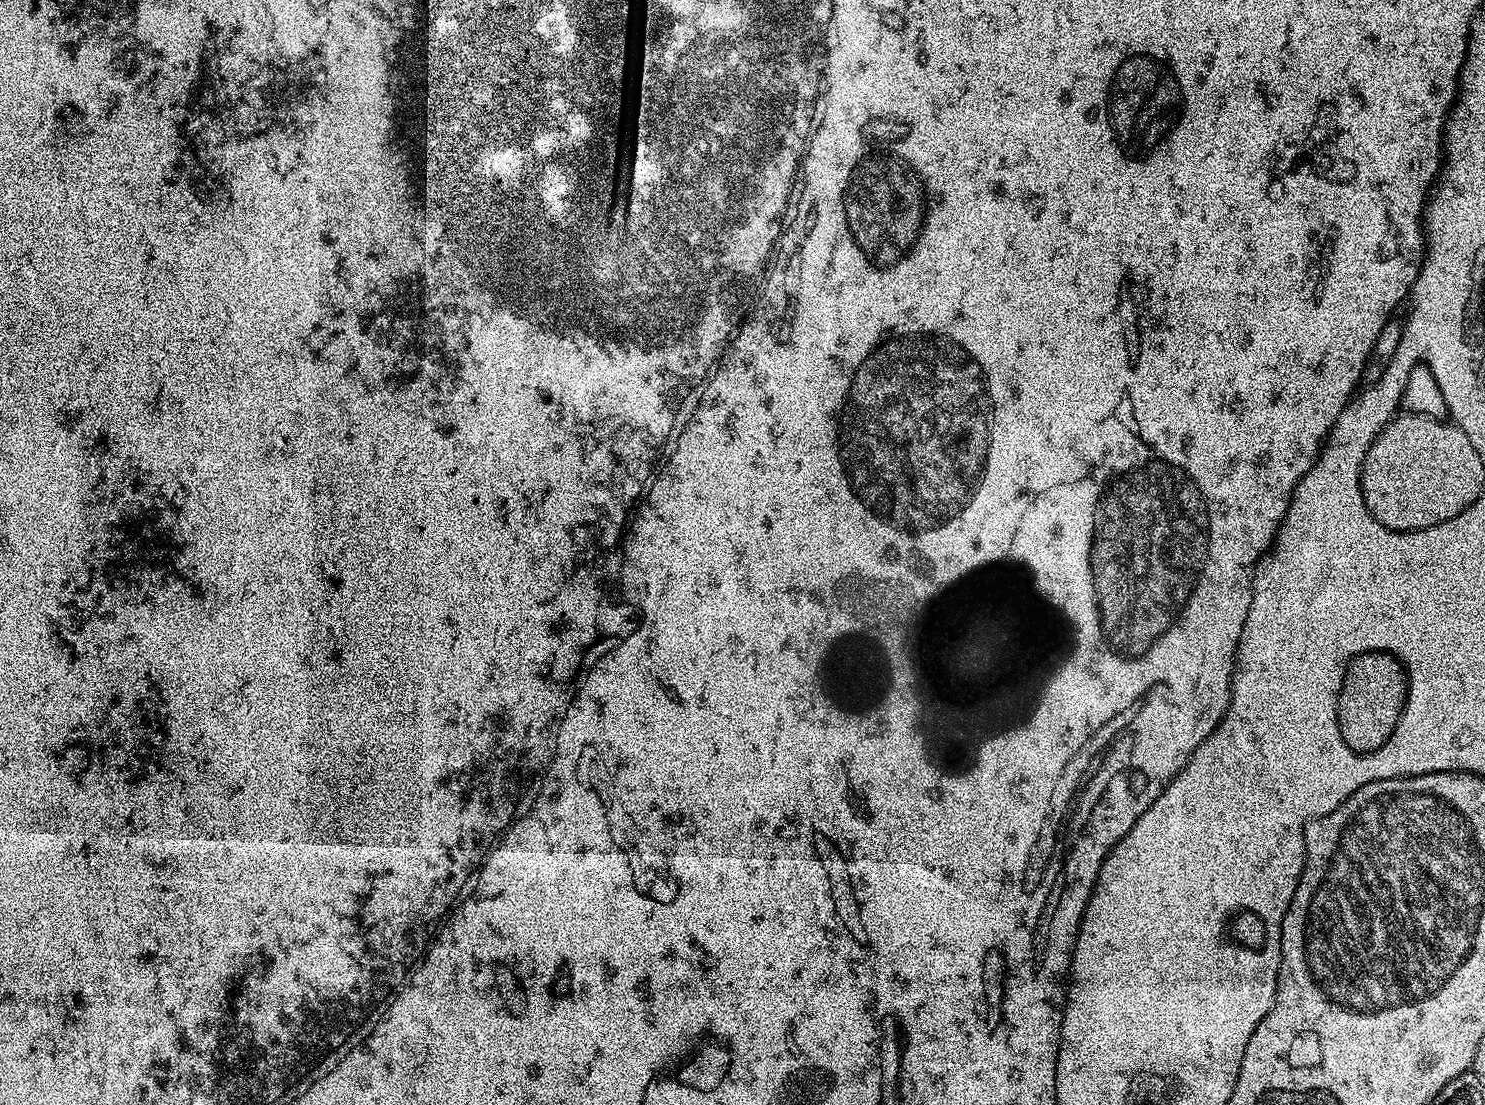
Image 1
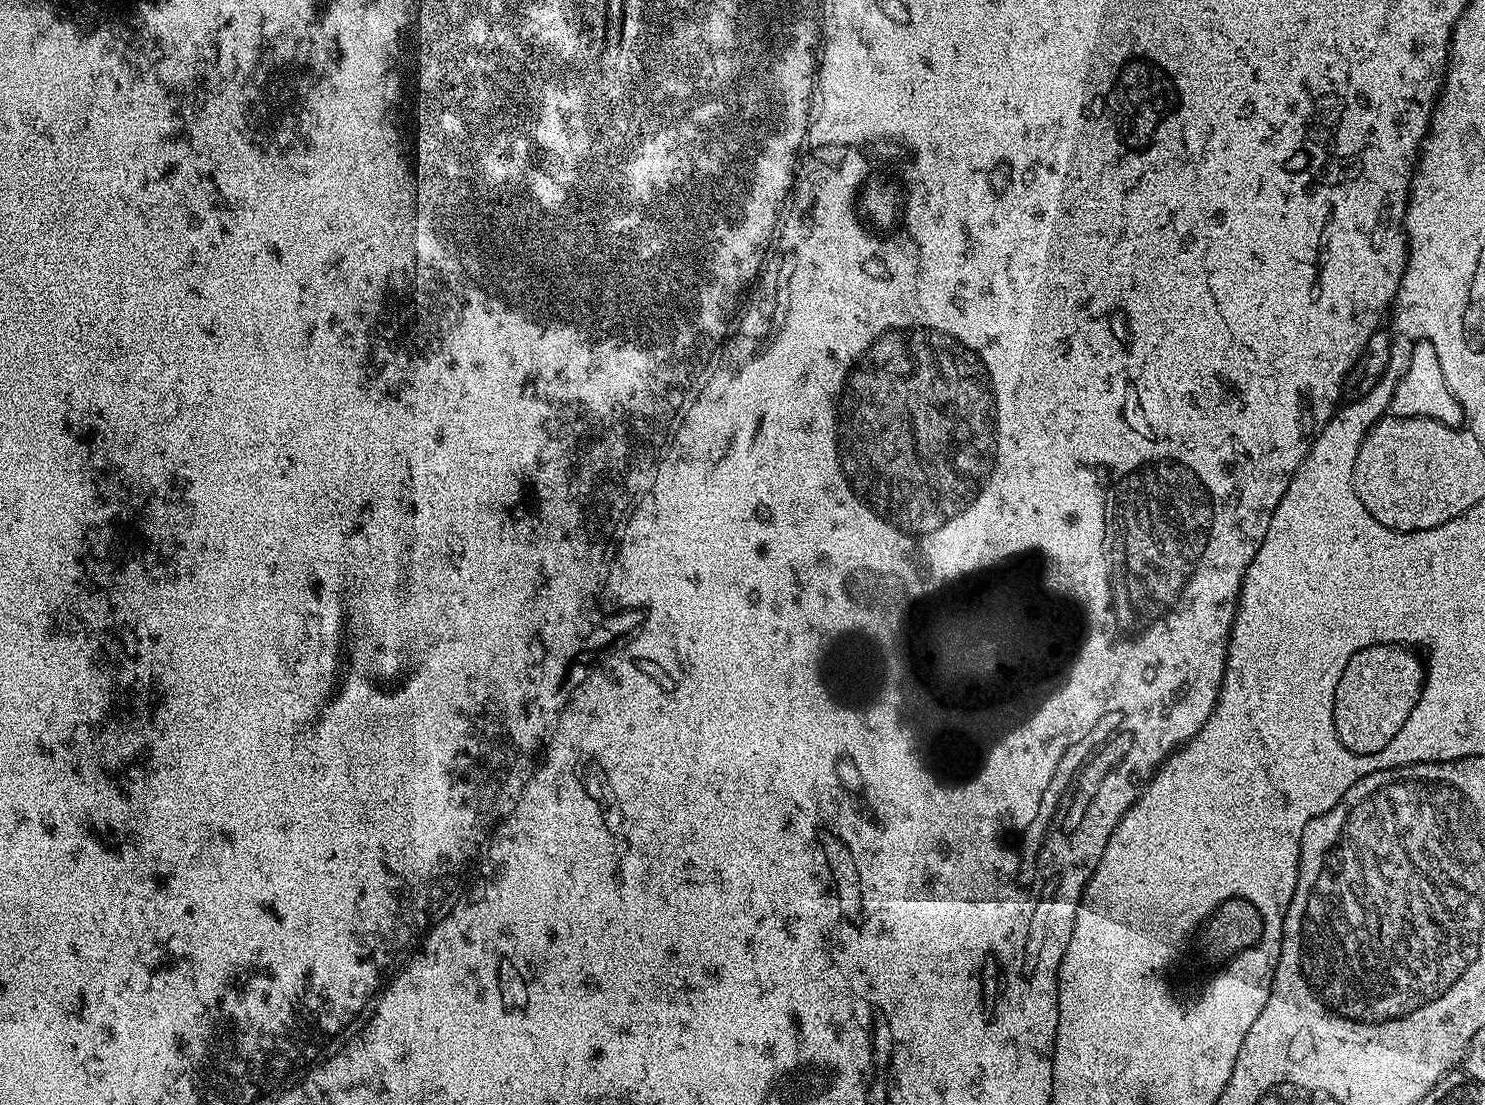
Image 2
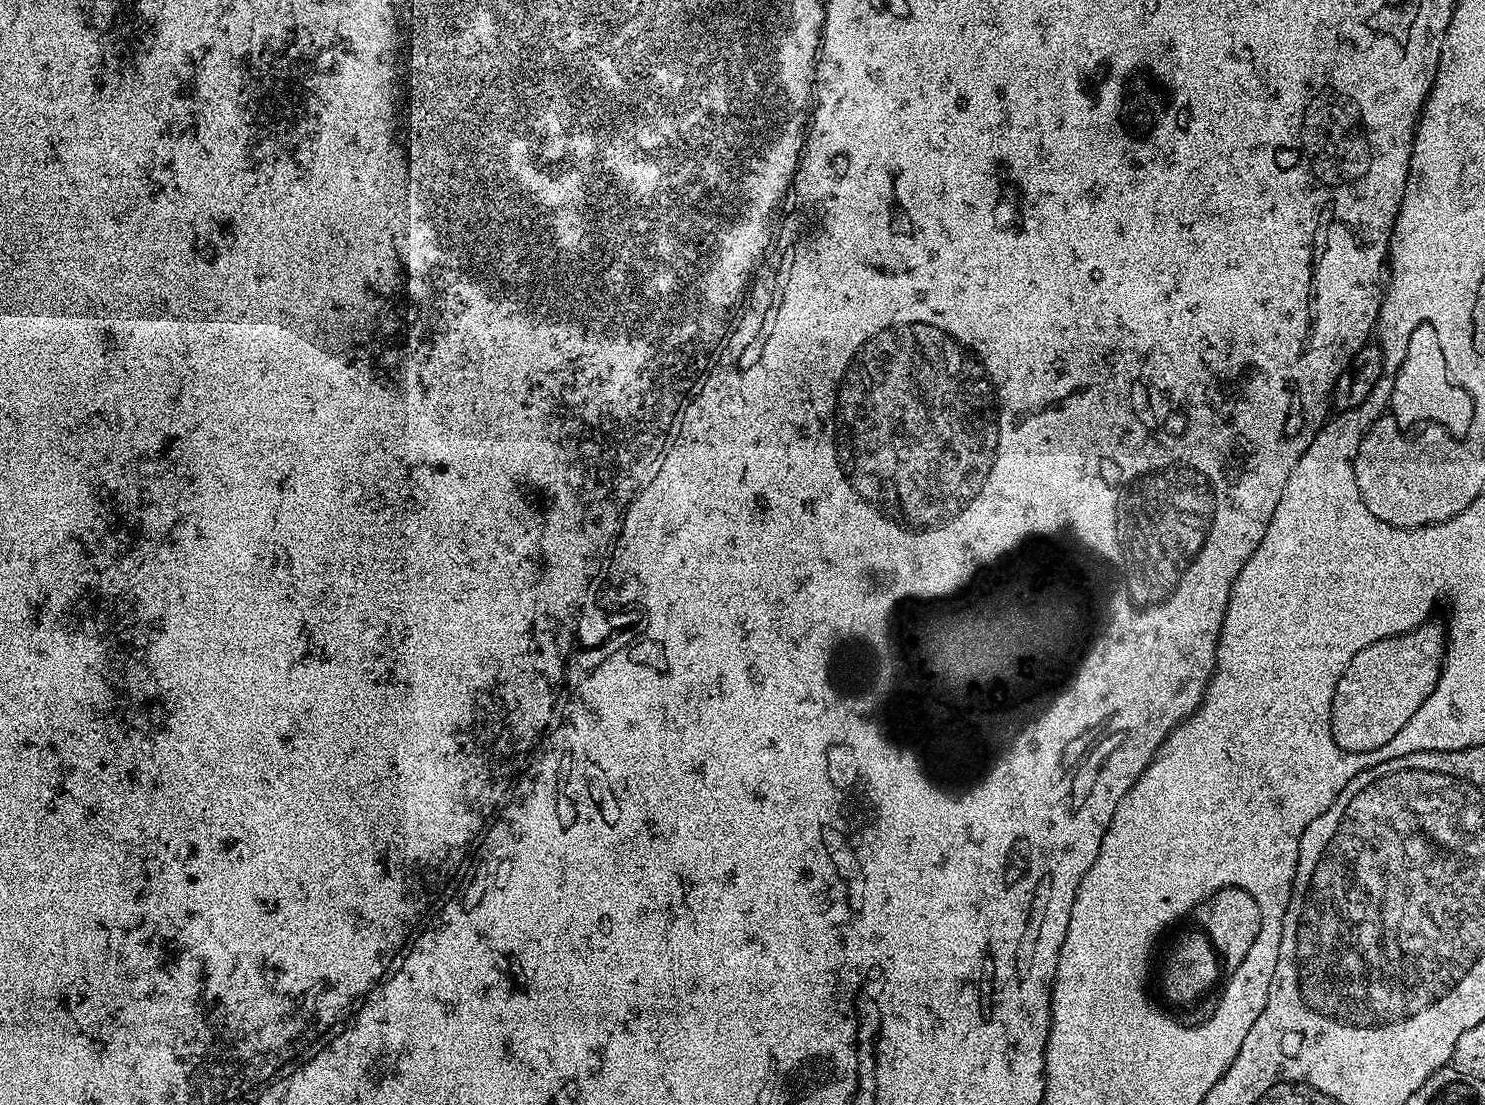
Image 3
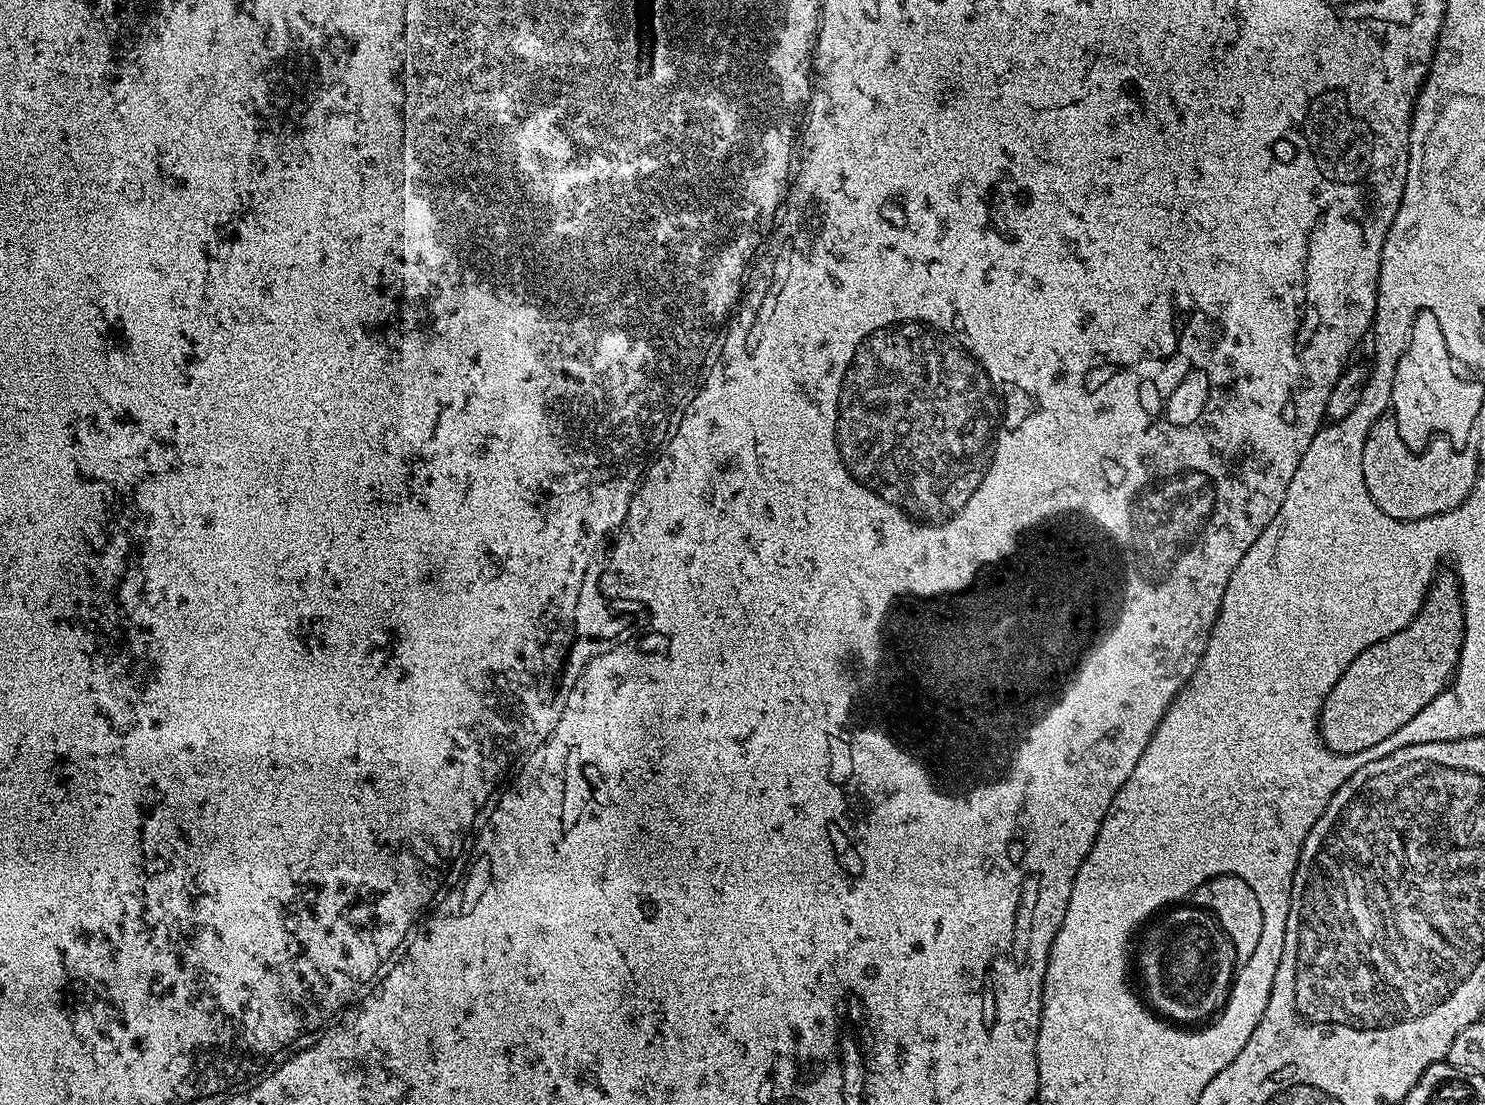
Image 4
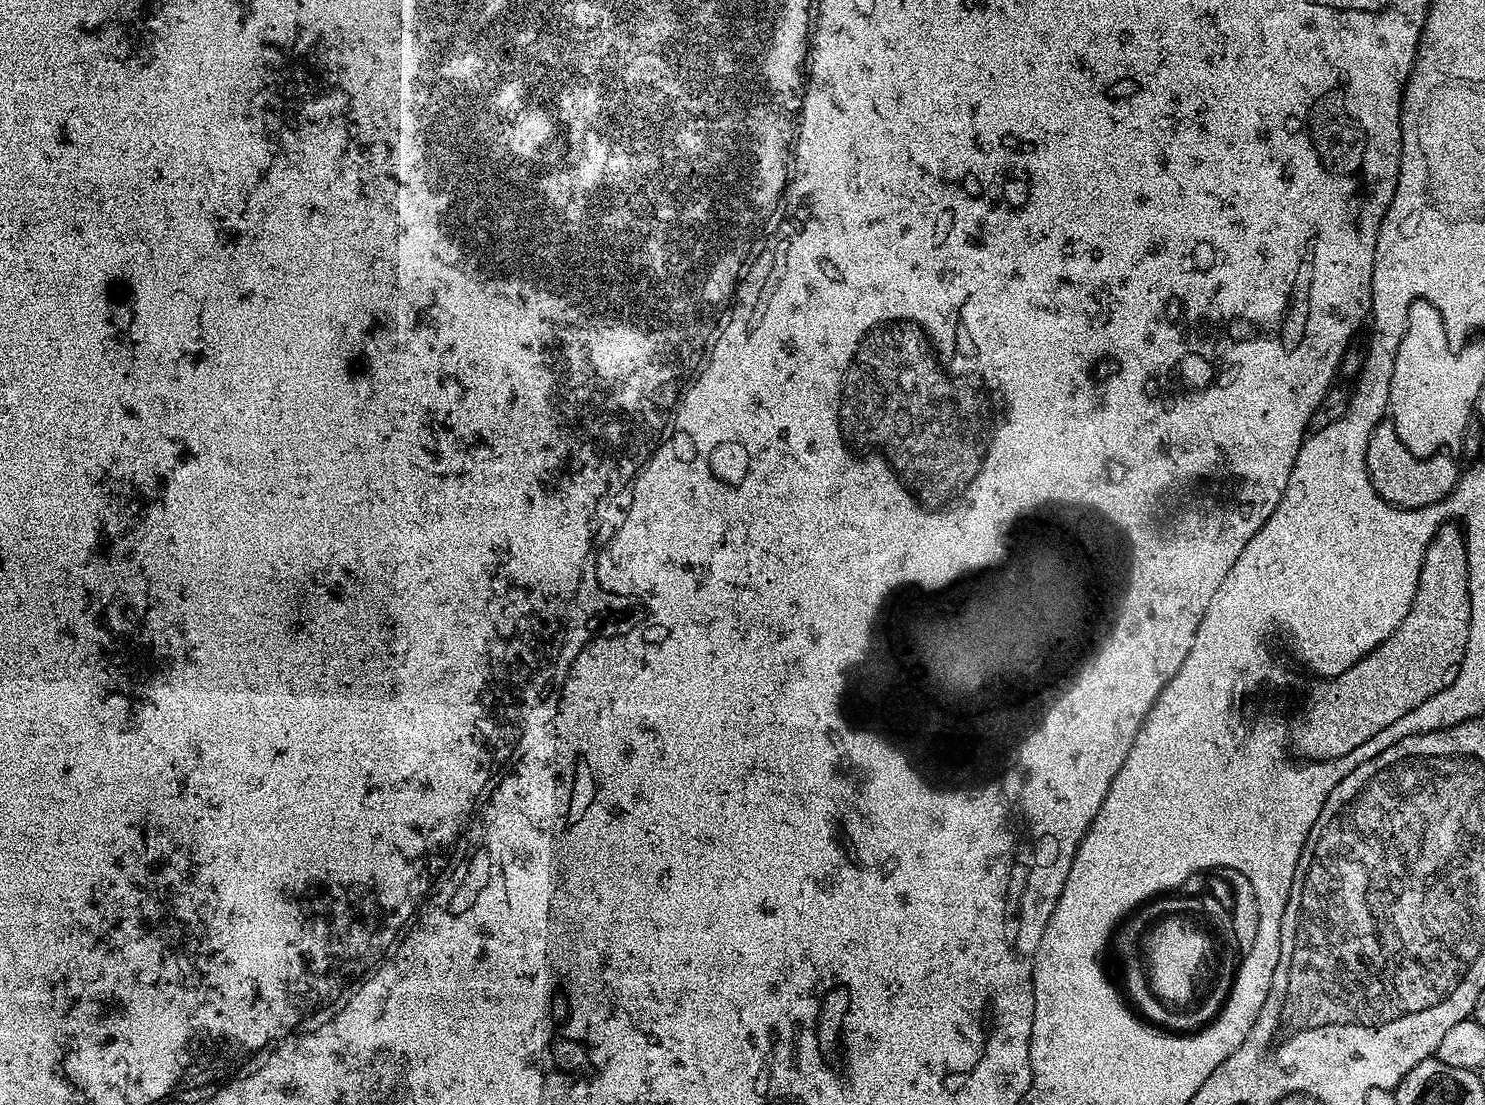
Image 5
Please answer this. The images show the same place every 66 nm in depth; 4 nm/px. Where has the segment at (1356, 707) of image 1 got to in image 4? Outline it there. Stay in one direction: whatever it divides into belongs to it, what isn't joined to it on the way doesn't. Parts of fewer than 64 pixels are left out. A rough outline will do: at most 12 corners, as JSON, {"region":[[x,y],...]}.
{"region":[[1441,571],[1416,617],[1362,650],[1362,726],[1331,752],[1378,746],[1452,683],[1460,582]]}

